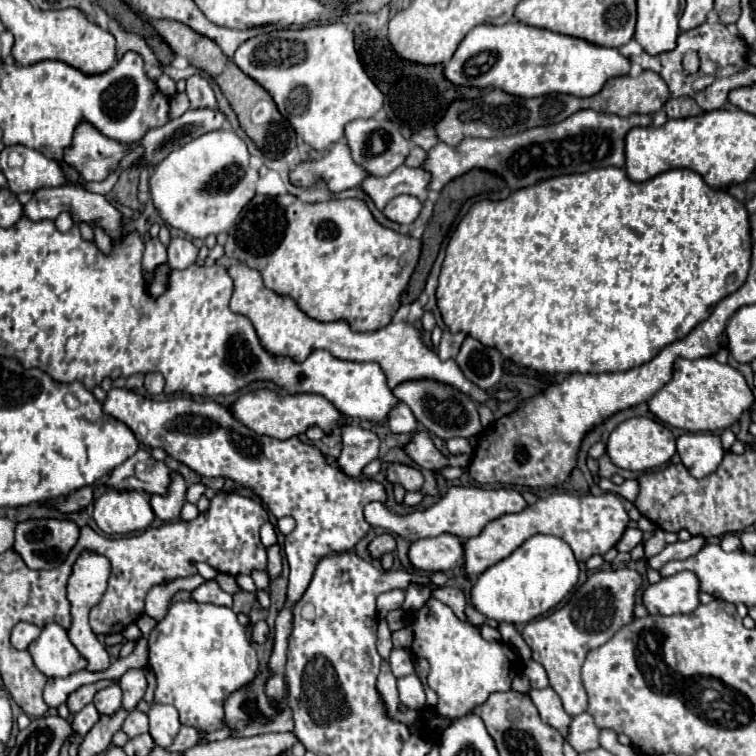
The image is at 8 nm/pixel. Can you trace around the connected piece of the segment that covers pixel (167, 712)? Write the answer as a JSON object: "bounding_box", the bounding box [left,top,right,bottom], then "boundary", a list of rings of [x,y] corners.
{"bounding_box":[148,705,180,747],"boundary":[[[152,705],[148,711],[150,719],[150,735],[154,737],[156,745],[168,747],[180,731],[178,711],[172,705]]]}

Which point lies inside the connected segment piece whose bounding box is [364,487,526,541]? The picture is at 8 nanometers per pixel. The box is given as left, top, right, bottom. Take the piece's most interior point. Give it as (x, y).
(463, 511)

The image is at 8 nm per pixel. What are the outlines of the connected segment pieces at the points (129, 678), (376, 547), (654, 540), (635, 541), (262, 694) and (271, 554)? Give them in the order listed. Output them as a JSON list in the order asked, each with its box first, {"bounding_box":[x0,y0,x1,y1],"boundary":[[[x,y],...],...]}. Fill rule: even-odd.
[{"bounding_box":[120,669,146,711],"boundary":[[[128,669],[122,677],[120,677],[120,687],[124,691],[124,701],[122,701],[122,707],[132,711],[136,709],[138,701],[144,697],[144,691],[146,691],[146,677],[144,677],[144,671],[142,669]]]},{"bounding_box":[368,533,396,559],"boundary":[[[382,533],[382,535],[378,535],[378,537],[370,543],[368,549],[370,549],[370,555],[372,555],[372,557],[380,559],[382,553],[396,549],[396,539],[394,539],[390,533]]]},{"bounding_box":[644,529,678,559],"boundary":[[[656,529],[654,535],[644,543],[644,553],[646,553],[646,559],[658,555],[666,545],[670,543],[676,543],[678,541],[678,535],[676,533],[668,533],[668,531],[662,531],[662,529]]]},{"bounding_box":[616,529,642,553],"boundary":[[[628,529],[624,535],[622,535],[622,539],[618,541],[618,545],[616,545],[616,549],[618,551],[622,551],[622,553],[630,553],[636,545],[640,545],[642,543],[642,531],[640,529]]]},{"bounding_box":[224,669,294,737],"boundary":[[[264,669],[248,685],[234,691],[226,699],[224,725],[228,729],[232,729],[232,737],[254,737],[254,735],[264,735],[264,733],[272,733],[272,731],[292,731],[294,729],[292,709],[288,705],[288,691],[284,691],[284,697],[282,697],[282,703],[284,703],[282,709],[278,709],[278,703],[266,695],[266,681],[270,677],[272,677],[270,669]]]},{"bounding_box":[268,543,282,579],"boundary":[[[278,543],[268,547],[268,575],[274,579],[282,571],[282,547]]]}]

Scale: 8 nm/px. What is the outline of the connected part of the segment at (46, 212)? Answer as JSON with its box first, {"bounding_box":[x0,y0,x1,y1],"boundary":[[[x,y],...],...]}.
{"bounding_box":[24,185,122,241],"boundary":[[[66,185],[66,187],[58,187],[58,189],[38,189],[34,191],[32,199],[24,205],[24,215],[30,217],[32,221],[42,221],[42,219],[56,219],[62,211],[72,211],[74,215],[74,221],[86,221],[90,225],[98,223],[106,229],[106,233],[112,237],[112,241],[118,239],[118,235],[122,233],[122,227],[120,227],[120,211],[114,209],[114,205],[110,205],[104,195],[94,195],[94,193],[86,193],[84,189],[80,187],[74,187],[74,185]]]}

